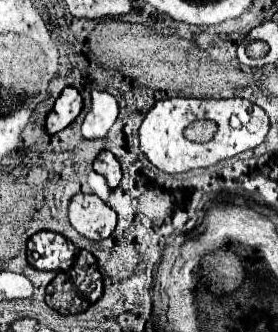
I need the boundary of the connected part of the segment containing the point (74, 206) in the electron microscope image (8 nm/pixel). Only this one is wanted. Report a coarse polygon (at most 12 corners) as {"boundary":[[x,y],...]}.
{"boundary":[[74,194],[68,220],[90,240],[108,238],[116,212],[94,194]]}

